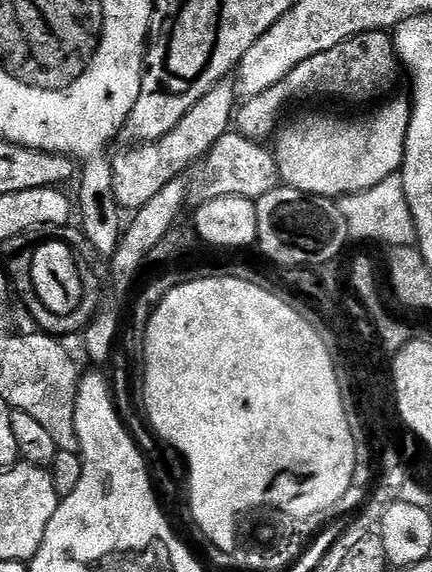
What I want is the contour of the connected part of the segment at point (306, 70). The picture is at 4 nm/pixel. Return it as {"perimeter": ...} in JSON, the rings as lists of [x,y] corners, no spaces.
{"perimeter":[[[383,29],[360,33],[343,41],[338,47],[319,53],[306,63],[300,63],[282,83],[251,98],[247,102],[248,106],[245,109],[243,106],[235,114],[235,132],[251,141],[267,142],[267,137],[271,138],[277,132],[281,124],[280,116],[287,105],[292,105],[295,101],[312,101],[315,97],[329,97],[332,101],[372,101],[395,87],[399,73],[402,73],[402,66],[400,58],[396,56],[393,34]]]}

